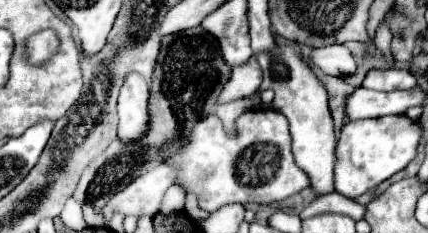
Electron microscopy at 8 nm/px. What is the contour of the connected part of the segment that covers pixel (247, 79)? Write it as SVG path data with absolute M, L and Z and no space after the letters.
M253 55L249 61L233 67L231 79L221 89L221 95L215 101L215 105L223 105L223 103L231 103L231 101L249 97L257 91L259 85L261 85L261 69L259 69L259 63L255 61L255 55Z

